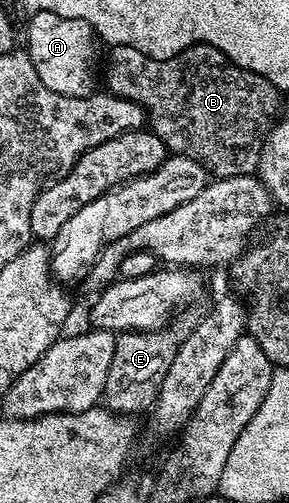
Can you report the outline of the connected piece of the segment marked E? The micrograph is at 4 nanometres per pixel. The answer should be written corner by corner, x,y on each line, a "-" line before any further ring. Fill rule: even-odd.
169,328
122,332
116,338
114,355
111,365
107,367
102,393
106,406
113,412
129,415
141,410
145,405
150,406
156,400
158,382
171,362
179,342
179,333

